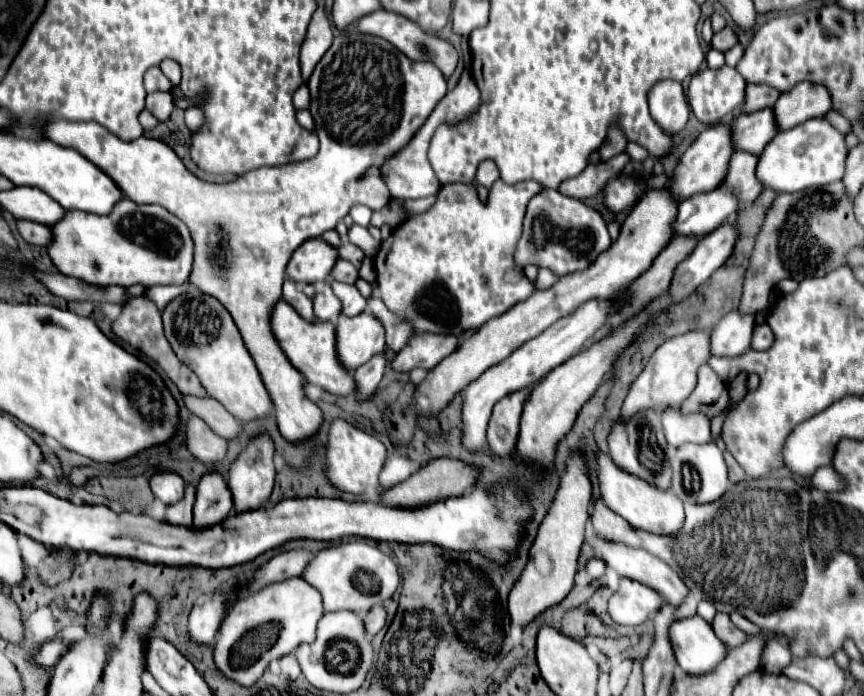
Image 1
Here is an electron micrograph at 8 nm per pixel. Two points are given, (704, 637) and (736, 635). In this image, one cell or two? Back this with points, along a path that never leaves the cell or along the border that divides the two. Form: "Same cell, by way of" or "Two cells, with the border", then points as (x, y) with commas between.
Two cells, with the border (711, 624), (713, 626), (714, 632), (724, 642), (726, 642), (726, 644), (730, 648)

